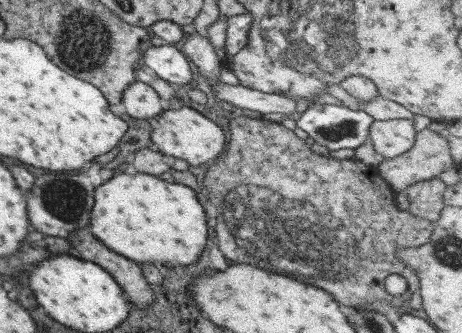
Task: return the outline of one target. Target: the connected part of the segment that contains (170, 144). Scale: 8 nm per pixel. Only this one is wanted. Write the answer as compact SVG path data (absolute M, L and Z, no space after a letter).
M182 105L172 109L165 107L152 121L152 128L151 140L158 146L160 152L186 160L190 168L198 168L206 162L213 165L214 160L222 157L225 154L224 148L227 148L224 129L190 107Z

